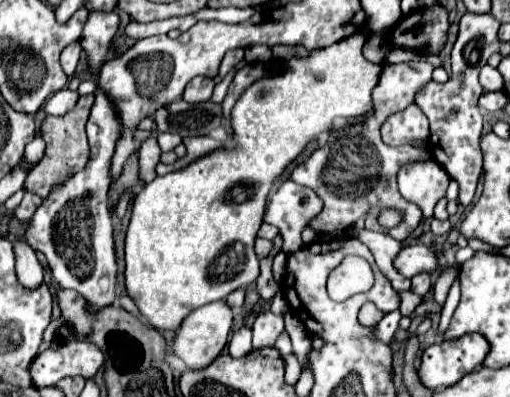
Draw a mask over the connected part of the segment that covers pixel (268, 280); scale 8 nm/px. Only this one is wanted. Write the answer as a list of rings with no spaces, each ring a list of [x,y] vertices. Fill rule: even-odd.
[[[275,239],[275,245],[277,247],[273,247],[273,251],[265,259],[261,259],[261,275],[257,279],[257,291],[259,291],[261,299],[271,299],[277,293],[277,281],[275,281],[275,277],[271,273],[271,265],[273,265],[273,257],[281,249],[281,241]]]

